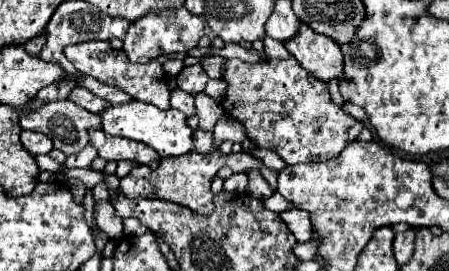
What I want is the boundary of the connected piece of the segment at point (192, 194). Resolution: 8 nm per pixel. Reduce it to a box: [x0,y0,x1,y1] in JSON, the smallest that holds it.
[120,115,262,215]

